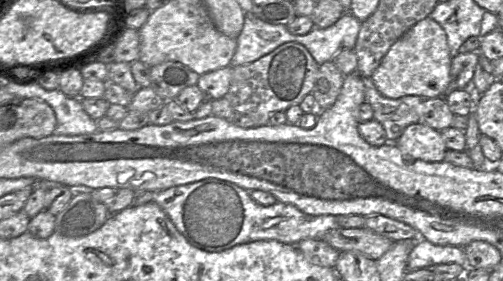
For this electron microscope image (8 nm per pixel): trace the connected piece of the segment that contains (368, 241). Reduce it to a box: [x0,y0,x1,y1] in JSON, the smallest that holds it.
[321,228,393,260]

